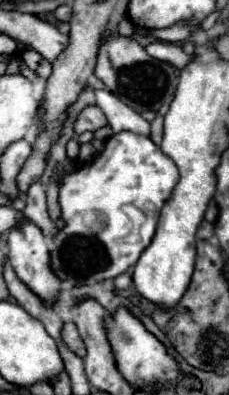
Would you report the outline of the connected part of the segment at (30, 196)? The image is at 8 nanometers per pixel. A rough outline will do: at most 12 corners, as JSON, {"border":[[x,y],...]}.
{"border":[[32,181],[22,211],[44,233],[54,235],[48,217],[44,185]]}

